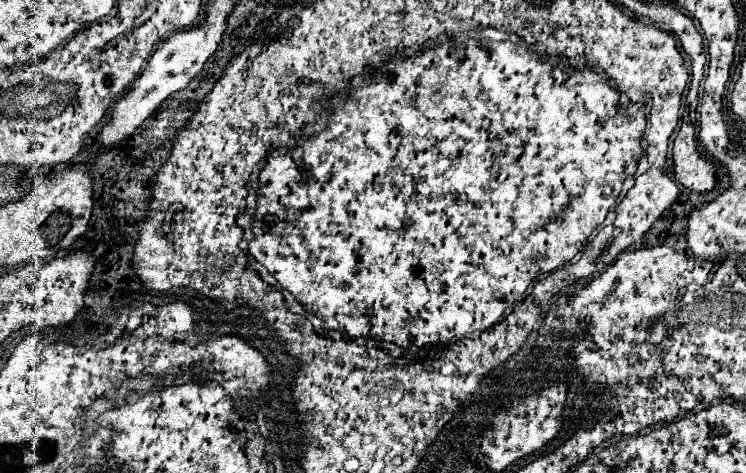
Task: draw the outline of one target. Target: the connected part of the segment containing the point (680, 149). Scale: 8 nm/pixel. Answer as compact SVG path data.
M683 122L673 142L673 172L675 180L689 190L705 192L715 186L715 166L697 154L697 138L691 122Z

